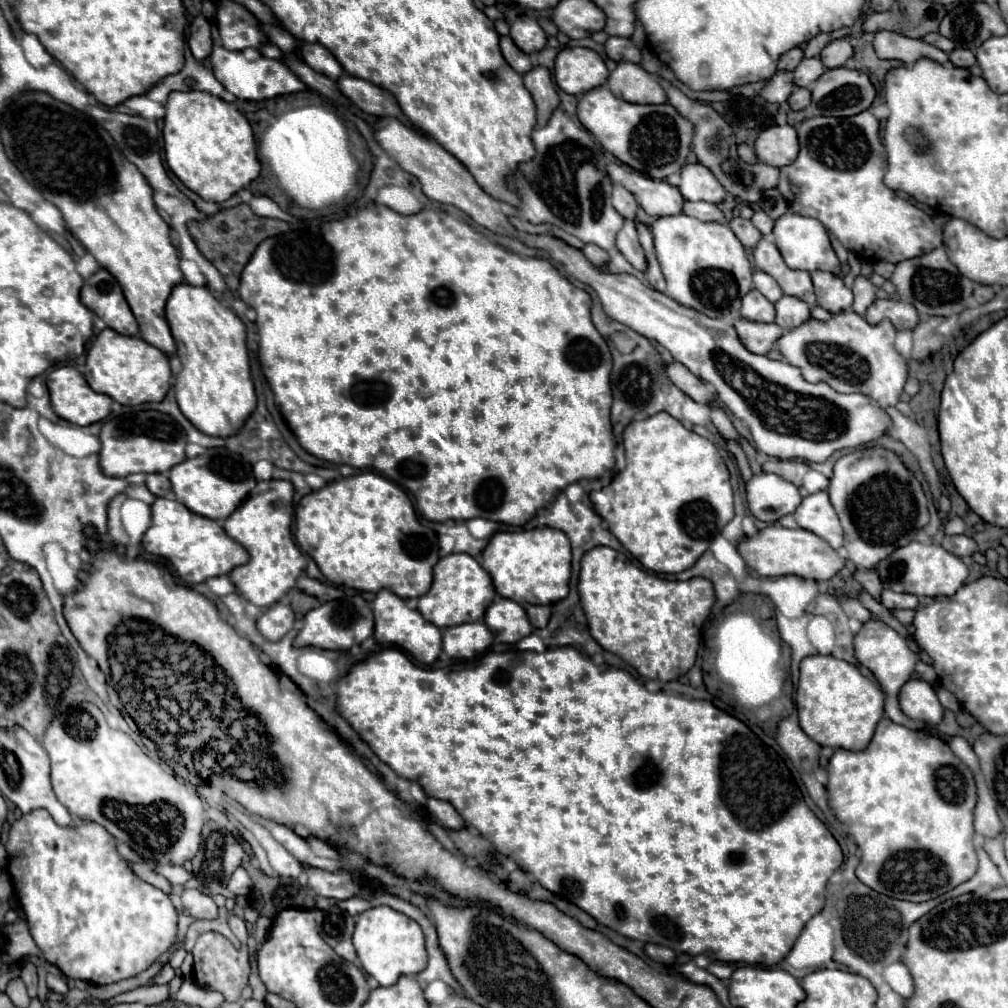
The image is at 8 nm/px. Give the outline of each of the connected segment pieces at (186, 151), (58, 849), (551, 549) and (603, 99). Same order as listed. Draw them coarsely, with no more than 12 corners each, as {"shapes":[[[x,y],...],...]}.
{"shapes":[[[170,93],[164,151],[204,201],[260,173],[244,115],[210,93]],[[94,821],[10,825],[30,935],[108,985],[176,941],[178,913]],[[552,527],[494,533],[480,565],[498,595],[568,595],[570,541]],[[606,85],[576,115],[606,151],[654,179],[678,173],[694,127],[670,103]]]}

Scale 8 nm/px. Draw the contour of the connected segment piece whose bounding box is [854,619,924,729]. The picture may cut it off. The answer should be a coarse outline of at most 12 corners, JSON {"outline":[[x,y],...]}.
{"outline":[[870,619],[854,637],[854,655],[886,694],[884,715],[924,729],[902,713],[898,691],[916,653],[884,621]]}

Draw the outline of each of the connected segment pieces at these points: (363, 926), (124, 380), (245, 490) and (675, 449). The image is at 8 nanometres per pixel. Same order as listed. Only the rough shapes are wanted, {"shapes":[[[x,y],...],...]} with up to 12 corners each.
{"shapes":[[[380,905],[356,917],[362,969],[382,987],[426,967],[420,925]],[[104,329],[84,377],[120,405],[162,401],[168,357]],[[208,449],[170,469],[176,499],[226,519],[252,491],[250,463]],[[668,413],[622,433],[590,493],[654,573],[692,567],[732,519],[724,459]]]}

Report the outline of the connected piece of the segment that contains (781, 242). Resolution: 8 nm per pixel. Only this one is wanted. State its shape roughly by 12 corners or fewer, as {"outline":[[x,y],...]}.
{"outline":[[784,213],[774,243],[790,269],[840,271],[820,221]]}

